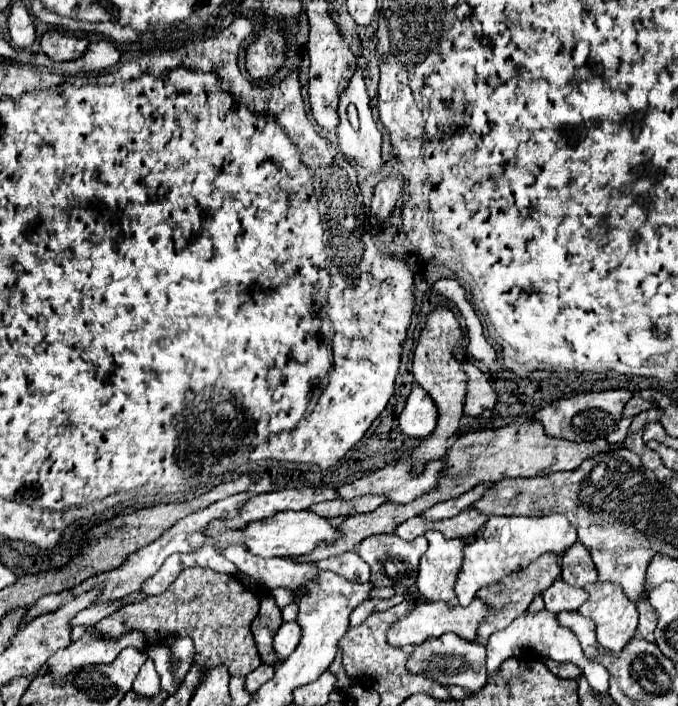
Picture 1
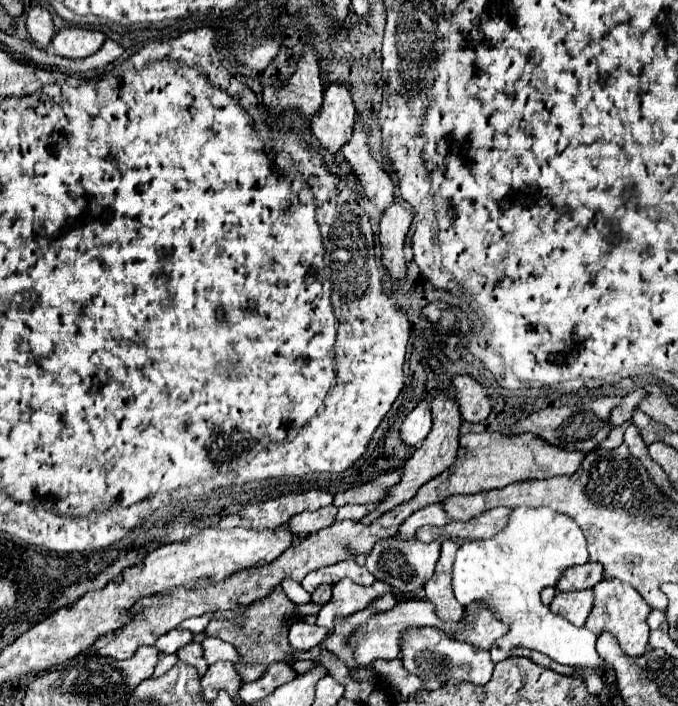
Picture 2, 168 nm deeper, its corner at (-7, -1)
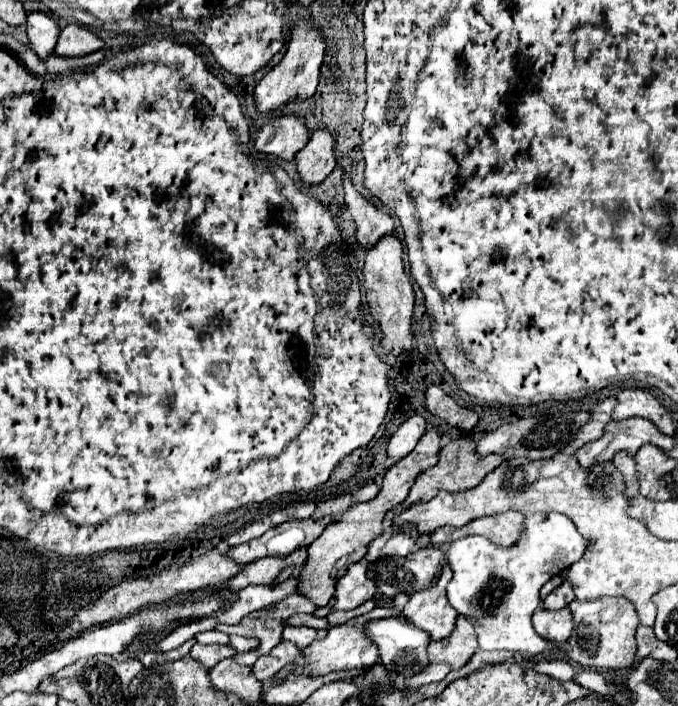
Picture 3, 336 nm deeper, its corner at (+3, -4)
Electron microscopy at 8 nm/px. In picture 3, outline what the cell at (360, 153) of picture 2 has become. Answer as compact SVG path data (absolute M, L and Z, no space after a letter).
M344 174L344 192L346 192L346 206L352 214L352 220L356 222L356 240L364 246L370 248L382 234L394 232L394 220L388 212L378 208L376 204L368 202L352 184L350 174Z

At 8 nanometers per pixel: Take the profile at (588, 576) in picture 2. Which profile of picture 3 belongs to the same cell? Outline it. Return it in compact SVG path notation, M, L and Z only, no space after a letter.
M564 580L558 588L554 588L554 590L546 596L544 606L550 608L550 610L558 610L558 608L568 606L574 598L576 598L576 594L574 594L574 586L572 586L568 580Z

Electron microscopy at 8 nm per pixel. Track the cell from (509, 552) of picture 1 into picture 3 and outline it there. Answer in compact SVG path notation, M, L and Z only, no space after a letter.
M536 512L536 514L524 514L524 524L520 538L514 546L502 548L492 544L484 536L466 536L462 540L456 540L448 548L448 562L454 572L452 580L448 582L448 600L452 608L458 610L458 614L464 614L476 624L478 632L478 644L482 650L516 650L526 656L538 656L548 650L558 648L556 642L550 642L536 634L532 626L532 614L540 600L540 588L552 578L570 568L574 562L582 558L586 552L588 542L576 532L576 526L570 522L570 518L558 514L558 512Z

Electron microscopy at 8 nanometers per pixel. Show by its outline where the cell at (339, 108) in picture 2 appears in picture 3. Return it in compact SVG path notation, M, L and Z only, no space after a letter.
M316 128L308 144L296 154L298 174L308 184L320 184L336 166L336 138L326 128Z

